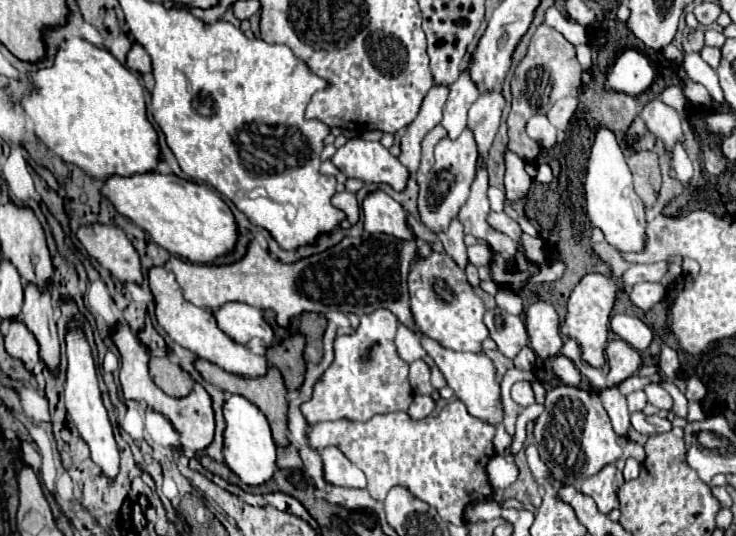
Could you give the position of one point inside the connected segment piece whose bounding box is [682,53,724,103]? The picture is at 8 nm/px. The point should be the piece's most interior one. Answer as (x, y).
(701, 72)

